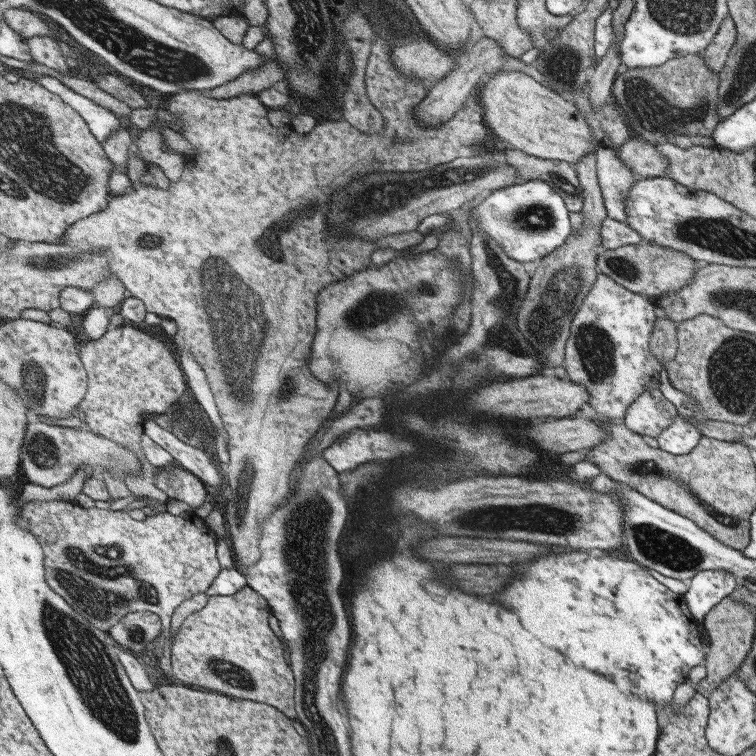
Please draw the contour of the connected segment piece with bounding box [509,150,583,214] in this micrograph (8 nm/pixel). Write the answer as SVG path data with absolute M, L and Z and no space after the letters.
M519 150L509 152L509 158L517 168L517 175L523 176L526 181L546 181L561 194L567 209L576 214L581 210L583 193L573 165L559 160L535 158Z

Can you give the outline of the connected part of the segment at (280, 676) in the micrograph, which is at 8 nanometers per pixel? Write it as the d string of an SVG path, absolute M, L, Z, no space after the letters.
M247 585L229 596L210 596L202 609L186 617L173 640L170 662L176 682L268 704L295 719L293 676L279 640L267 626L269 606Z

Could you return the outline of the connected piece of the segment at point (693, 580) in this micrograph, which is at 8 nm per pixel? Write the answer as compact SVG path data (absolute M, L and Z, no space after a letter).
M701 570L686 580L683 600L691 616L701 620L723 597L729 596L735 586L735 576L725 570Z

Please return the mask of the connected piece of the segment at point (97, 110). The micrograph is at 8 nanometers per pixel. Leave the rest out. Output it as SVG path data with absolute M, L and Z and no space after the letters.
M35 75L35 81L41 84L47 90L61 96L62 100L67 104L70 104L89 124L91 132L103 142L107 140L111 134L116 130L125 128L121 120L107 108L99 106L99 104L89 100L86 96L79 94L75 90L71 90L68 86L65 86L61 80L53 78L47 75Z

